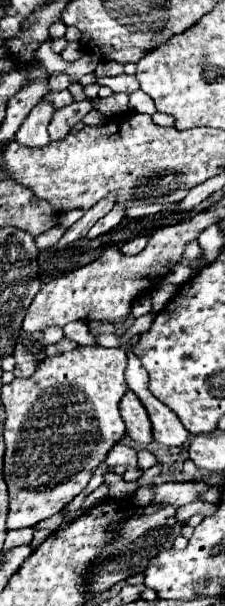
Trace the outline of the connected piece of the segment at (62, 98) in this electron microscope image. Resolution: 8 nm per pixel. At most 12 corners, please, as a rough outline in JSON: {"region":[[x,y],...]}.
{"region":[[69,90],[49,92],[47,98],[57,106],[69,106],[73,96]]}

